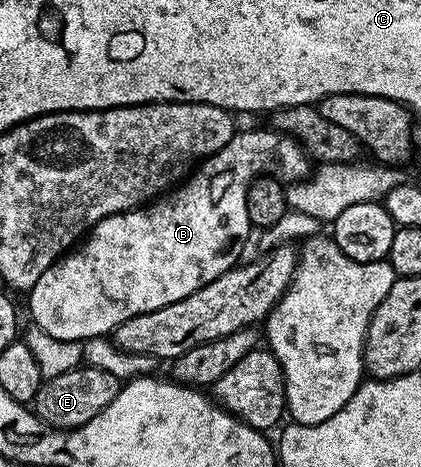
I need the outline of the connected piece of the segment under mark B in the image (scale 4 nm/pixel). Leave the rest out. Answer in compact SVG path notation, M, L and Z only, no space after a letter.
M271 127L252 128L236 135L209 156L167 194L128 212L102 218L75 245L74 250L54 261L27 293L31 323L56 339L85 342L107 337L126 318L162 310L174 302L194 294L240 260L241 245L249 239L250 223L246 212L248 187L256 177L276 177L281 182L303 180L309 175L310 157L299 142Z

